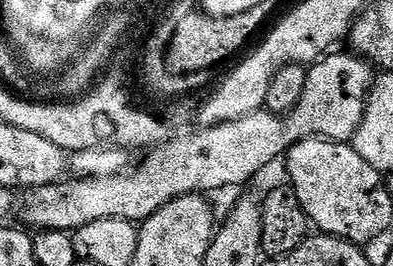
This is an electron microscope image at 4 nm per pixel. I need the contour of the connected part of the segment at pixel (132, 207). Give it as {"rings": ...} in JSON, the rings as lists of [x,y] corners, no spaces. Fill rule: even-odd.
{"rings":[[[331,52],[309,66],[304,83],[304,95],[300,95],[300,101],[296,103],[292,112],[279,115],[259,111],[228,123],[195,128],[195,133],[190,133],[187,137],[175,136],[165,145],[157,146],[147,156],[151,157],[147,159],[146,165],[139,167],[138,173],[126,171],[111,177],[83,177],[73,179],[74,181],[66,179],[56,185],[36,187],[25,194],[26,210],[22,213],[21,224],[34,231],[55,229],[61,233],[70,233],[88,223],[96,223],[96,219],[124,219],[141,223],[177,197],[211,195],[210,193],[216,192],[217,189],[230,189],[233,185],[242,185],[245,181],[252,180],[257,173],[264,172],[278,156],[279,160],[297,141],[321,137],[323,141],[349,142],[364,119],[366,98],[370,94],[376,73],[370,62],[363,61],[353,52],[338,52]]]}

